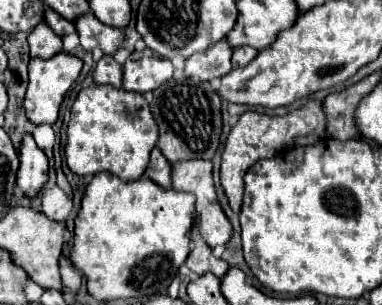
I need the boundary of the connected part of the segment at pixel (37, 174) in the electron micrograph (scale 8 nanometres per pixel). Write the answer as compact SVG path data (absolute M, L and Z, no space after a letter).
M28 134L20 146L20 170L18 170L18 186L24 196L34 198L48 180L48 158L36 146L34 138Z

